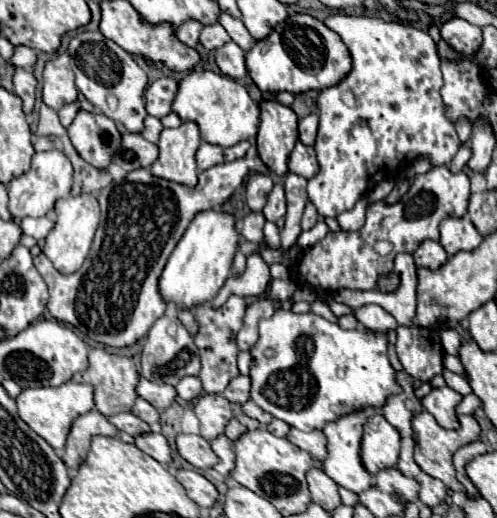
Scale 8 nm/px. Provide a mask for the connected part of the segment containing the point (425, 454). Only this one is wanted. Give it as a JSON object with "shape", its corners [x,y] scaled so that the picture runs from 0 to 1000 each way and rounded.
{"shape":[[[861,795],[833,799],[833,807],[829,807],[833,853],[837,853],[833,888],[837,888],[837,896],[841,896],[857,915],[865,915],[869,923],[889,927],[889,931],[897,934],[897,942],[905,942],[905,946],[913,946],[913,950],[934,950],[934,938],[918,927],[918,911],[913,911],[913,900],[909,900],[909,876],[913,876],[926,861],[962,849],[966,822],[962,822],[962,815],[958,815],[950,803],[934,803],[934,799],[922,803],[922,815],[926,815],[926,826],[922,826],[922,830],[897,830],[897,826],[881,822],[881,815],[873,811],[869,799],[861,799]]]}

